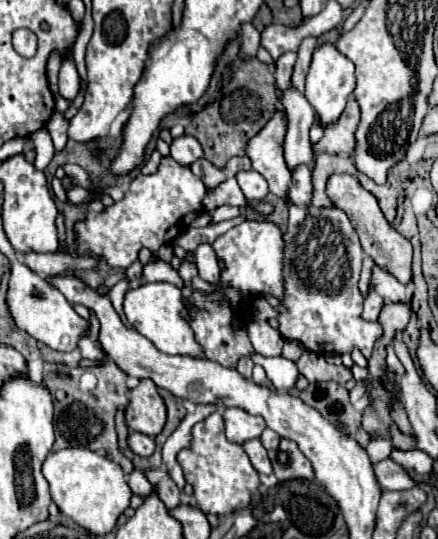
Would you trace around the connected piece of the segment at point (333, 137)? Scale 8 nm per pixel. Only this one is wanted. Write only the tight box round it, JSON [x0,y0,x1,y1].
[314,97,360,155]

